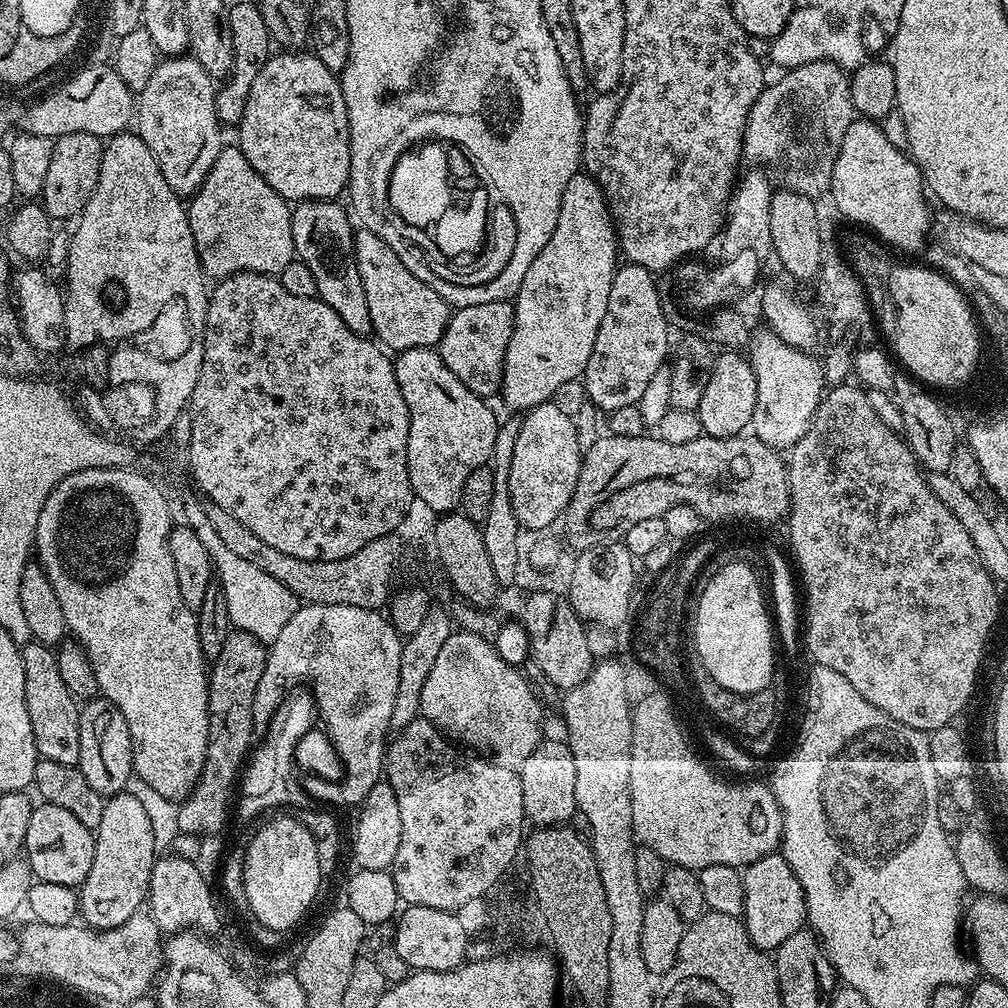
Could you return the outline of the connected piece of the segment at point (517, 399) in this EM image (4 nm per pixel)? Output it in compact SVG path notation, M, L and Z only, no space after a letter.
M577 170L566 182L566 190L562 192L562 206L558 210L558 226L554 234L550 234L550 242L542 246L542 254L534 258L530 270L526 270L526 278L522 278L519 288L516 289L514 297L514 307L516 317L514 318L514 330L510 334L510 346L506 346L506 358L504 359L504 373L500 379L499 395L504 396L504 404L513 413L524 414L530 408L537 408L539 404L547 404L553 399L552 396L563 384L568 384L572 379L579 377L583 373L587 360L590 358L591 351L594 350L595 335L602 323L602 317L606 315L606 302L610 298L610 282L614 278L618 267L618 241L616 238L616 226L612 223L612 215L608 209L608 203L604 197L603 190L598 186L598 182L593 176L588 175L583 170Z

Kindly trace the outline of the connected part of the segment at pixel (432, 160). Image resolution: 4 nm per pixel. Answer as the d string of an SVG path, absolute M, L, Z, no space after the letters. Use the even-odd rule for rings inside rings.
M421 142L401 154L394 166L394 174L390 174L390 190L400 207L400 216L410 222L410 226L421 230L431 229L454 203L447 150L440 142Z

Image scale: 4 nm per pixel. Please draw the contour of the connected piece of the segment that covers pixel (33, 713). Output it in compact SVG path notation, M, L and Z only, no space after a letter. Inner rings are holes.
M29 642L20 649L22 658L22 674L26 674L26 714L30 714L30 730L34 730L36 751L41 757L50 762L60 762L62 766L71 768L79 765L78 734L80 733L81 705L75 696L66 690L66 682L62 682L62 673L58 671L56 653L49 645Z

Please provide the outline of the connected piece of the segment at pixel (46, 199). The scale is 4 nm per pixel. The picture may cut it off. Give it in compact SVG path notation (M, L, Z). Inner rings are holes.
M85 132L55 137L50 154L50 166L46 173L46 186L42 193L44 211L53 221L71 221L79 217L86 202L90 202L98 186L98 174L102 170L104 145L105 141L101 137Z

